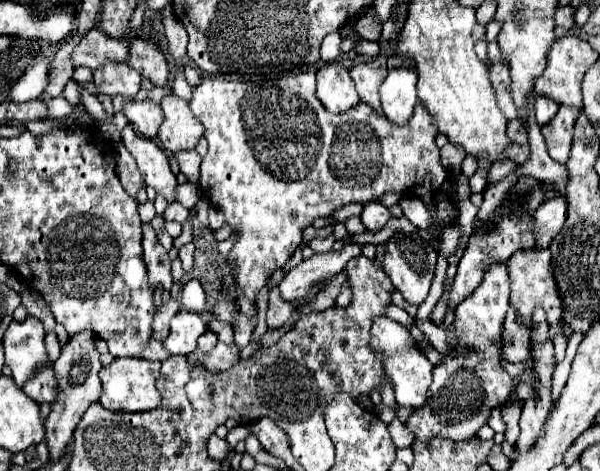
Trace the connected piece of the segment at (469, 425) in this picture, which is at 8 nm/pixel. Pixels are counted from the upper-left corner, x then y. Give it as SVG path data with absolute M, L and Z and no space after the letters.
M495 265L495 267L487 267L487 275L483 277L483 283L479 285L479 289L473 291L473 295L469 295L465 301L461 301L457 305L455 311L455 321L445 327L447 333L447 343L451 353L441 357L441 363L433 367L433 383L429 387L429 395L423 407L417 407L411 411L405 427L411 429L411 433L415 435L415 441L429 441L435 437L441 439L451 439L451 441L463 441L463 439L471 439L477 435L477 431L487 425L489 417L491 417L491 409L505 405L511 395L515 393L515 381L513 377L503 369L503 357L501 357L501 333L503 333L503 321L505 321L505 313L509 309L509 279L507 279L507 269L505 265Z

